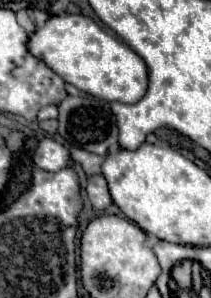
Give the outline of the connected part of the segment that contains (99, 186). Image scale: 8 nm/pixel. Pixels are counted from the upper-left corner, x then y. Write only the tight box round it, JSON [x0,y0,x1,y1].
[85,175,113,211]

